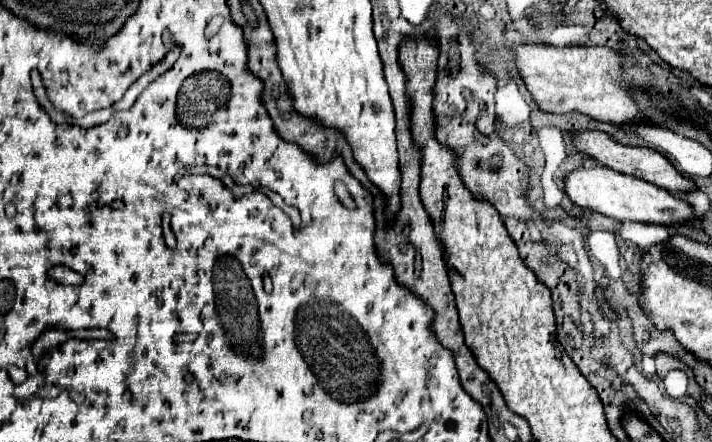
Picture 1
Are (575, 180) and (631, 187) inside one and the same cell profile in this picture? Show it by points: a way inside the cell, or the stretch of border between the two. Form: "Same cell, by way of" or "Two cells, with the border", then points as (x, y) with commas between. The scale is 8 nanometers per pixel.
Same cell, by way of (611, 193)

